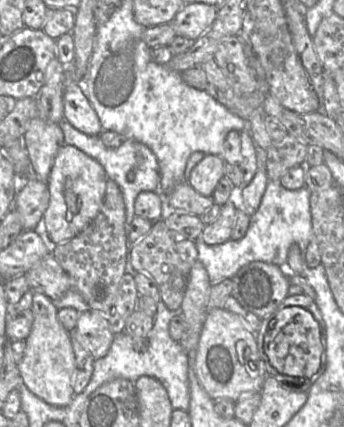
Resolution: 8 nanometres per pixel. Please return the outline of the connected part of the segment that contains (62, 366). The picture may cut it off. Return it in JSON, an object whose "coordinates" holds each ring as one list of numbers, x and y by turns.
{"coordinates":[[33,293,31,310,33,323,25,339,23,358,18,364,20,375,26,387,38,398,56,407,67,406,75,395,73,391,75,356,70,334,57,320,58,309,43,293]]}

